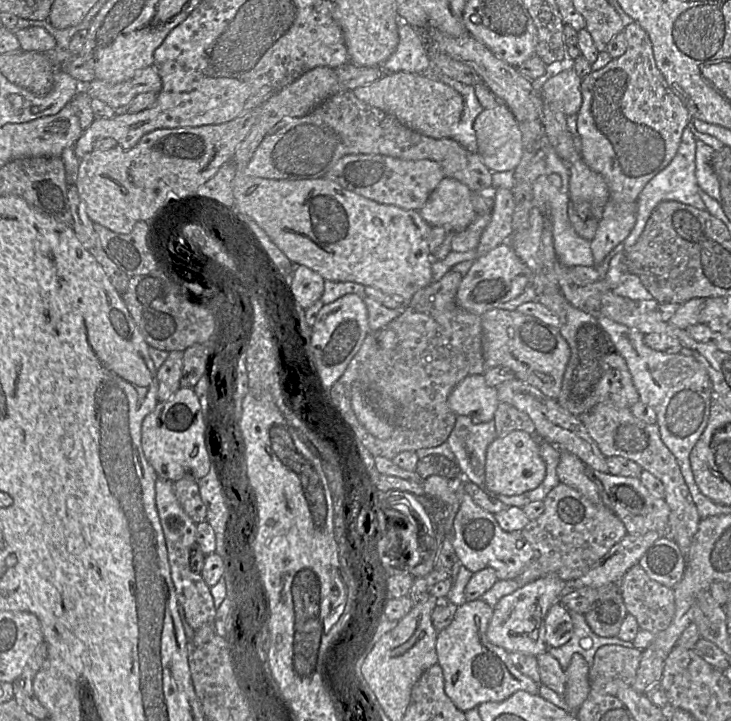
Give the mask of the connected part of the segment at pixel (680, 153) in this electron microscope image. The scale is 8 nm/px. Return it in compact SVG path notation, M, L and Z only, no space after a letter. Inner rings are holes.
M685 128L677 153L671 160L671 162L661 170L656 176L654 176L641 191L638 200L636 202L636 221L635 224L623 242L623 248L629 250L639 236L642 234L645 225L651 216L656 206L663 201L676 201L690 206L694 206L698 209L706 210L704 201L701 196L701 189L697 183L695 177L695 153L696 153L696 141L692 130Z

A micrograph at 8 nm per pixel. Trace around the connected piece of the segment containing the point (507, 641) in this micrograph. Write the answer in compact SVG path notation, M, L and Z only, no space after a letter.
M554 575L538 578L515 592L504 596L493 608L486 637L507 652L538 657L547 651L544 619L549 609L558 603L566 581Z

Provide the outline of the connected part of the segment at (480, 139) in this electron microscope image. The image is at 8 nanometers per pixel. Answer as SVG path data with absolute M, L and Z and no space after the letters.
M504 103L484 109L474 121L477 150L492 172L514 171L524 153L519 122Z

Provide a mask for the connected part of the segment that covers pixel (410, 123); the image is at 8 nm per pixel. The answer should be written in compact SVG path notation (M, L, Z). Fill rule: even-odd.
M386 73L376 81L352 91L359 100L395 116L408 128L436 139L451 138L464 109L464 99L459 92L422 73Z

